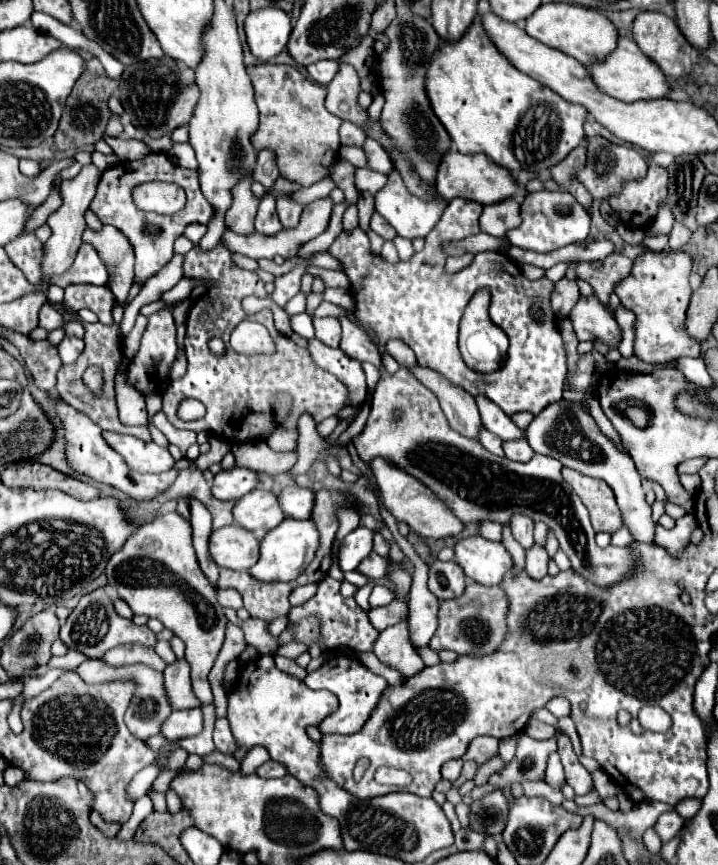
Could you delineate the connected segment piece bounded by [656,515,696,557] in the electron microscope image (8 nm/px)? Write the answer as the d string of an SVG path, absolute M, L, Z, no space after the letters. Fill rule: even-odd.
M684 515L682 519L676 521L676 527L670 531L666 531L664 527L658 525L656 527L656 543L662 545L670 555L676 557L690 543L690 535L694 529L696 529L694 515Z

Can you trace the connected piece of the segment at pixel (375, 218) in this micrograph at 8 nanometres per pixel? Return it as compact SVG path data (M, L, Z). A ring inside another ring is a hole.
M374 213L374 215L372 215L370 229L376 231L378 235L382 235L384 239L394 239L394 235L396 235L394 229L390 229L390 225L386 225L386 221L384 221L384 217L382 217L380 213Z

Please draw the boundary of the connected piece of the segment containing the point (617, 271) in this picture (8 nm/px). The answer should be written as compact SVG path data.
M612 253L612 255L608 255L606 259L600 261L600 267L594 267L592 261L578 263L578 267L576 267L576 277L588 281L588 283L594 287L598 301L602 301L602 303L606 305L606 303L608 303L608 295L612 293L612 287L614 287L620 279L624 279L626 275L630 275L632 263L634 263L634 261L628 259L626 255L622 255L622 253Z

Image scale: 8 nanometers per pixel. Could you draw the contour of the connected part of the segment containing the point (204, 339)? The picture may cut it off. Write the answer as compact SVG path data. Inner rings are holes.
M220 241L214 249L202 251L200 245L194 245L184 255L184 275L196 277L206 281L210 287L208 291L194 303L194 307L188 313L188 329L186 329L186 355L188 355L188 371L182 379L170 383L170 387L164 393L164 413L168 421L176 429L190 429L190 431L204 431L212 433L216 437L222 437L230 443L250 443L250 441L262 441L264 437L270 437L272 431L278 427L294 431L298 425L298 419L302 413L310 413L316 423L324 421L330 415L336 415L340 409L348 405L348 389L346 385L340 385L340 381L330 375L328 371L322 371L316 367L308 355L308 349L298 347L290 337L284 337L276 331L272 311L264 309L256 315L246 315L242 311L242 297L258 295L266 297L264 283L260 277L252 271L246 271L238 267L232 259L234 251L230 251L224 241ZM244 319L258 321L268 327L274 343L276 353L274 355L238 355L230 349L230 331ZM220 337L226 345L226 351L222 357L216 357L208 343L210 339ZM288 393L292 397L288 415L284 421L278 421L274 415L276 395ZM182 399L198 399L206 407L206 415L198 421L180 421L176 417L176 407Z

